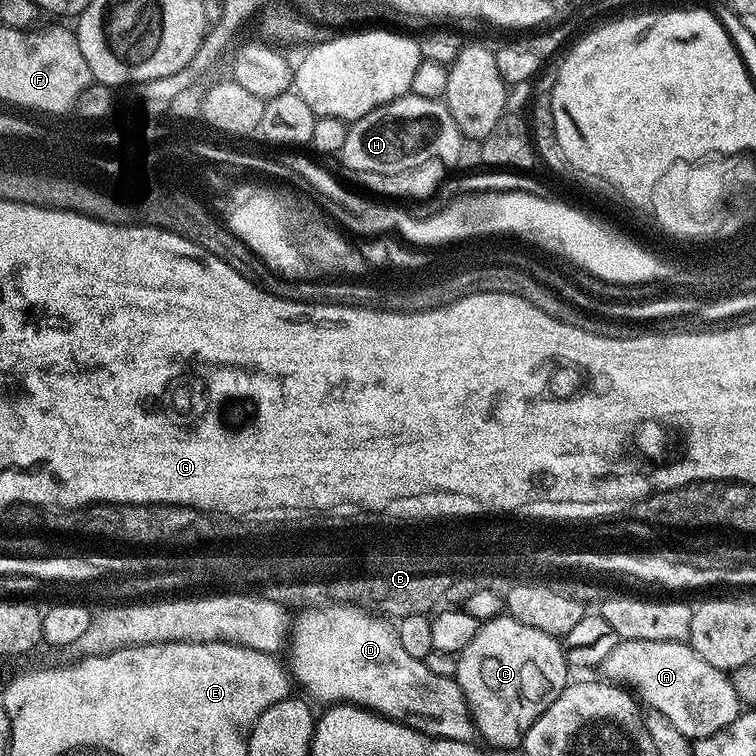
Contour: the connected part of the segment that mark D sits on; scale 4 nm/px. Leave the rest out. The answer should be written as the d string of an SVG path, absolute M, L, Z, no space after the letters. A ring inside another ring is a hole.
M340 606L335 612L336 620L305 622L306 642L300 643L296 648L296 656L300 660L290 664L295 677L297 674L301 682L308 687L309 697L332 700L328 702L358 704L381 716L387 716L390 720L398 720L407 728L424 732L428 736L469 742L468 731L473 731L474 719L471 709L468 708L468 699L456 679L442 678L442 674L430 674L424 661L410 658L410 654L402 650L402 642L396 637L396 628L387 619L379 620L379 615L371 614L358 606Z

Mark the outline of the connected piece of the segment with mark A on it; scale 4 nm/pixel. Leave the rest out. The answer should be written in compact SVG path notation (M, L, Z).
M620 640L604 660L602 672L609 681L638 688L643 703L666 714L691 741L731 728L742 711L740 695L734 690L729 673L710 666L687 642Z

